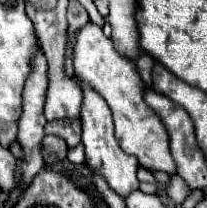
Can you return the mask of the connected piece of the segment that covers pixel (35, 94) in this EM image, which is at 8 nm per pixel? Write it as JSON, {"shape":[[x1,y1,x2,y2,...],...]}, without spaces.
{"shape":[[36,54,32,62,32,74,26,80,24,86,24,112,20,118,20,132,18,142,22,144,26,152,26,160,22,164,24,172,24,186,32,182,36,172,44,168,44,160,40,156,40,144,44,138,44,98,46,98,46,86,48,86,48,74,46,74,46,58,44,54]]}

